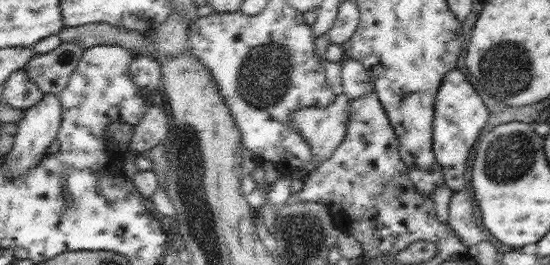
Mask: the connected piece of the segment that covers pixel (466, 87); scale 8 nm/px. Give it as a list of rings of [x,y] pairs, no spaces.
[[[459,69],[447,72],[434,101],[432,148],[435,159],[441,166],[445,184],[453,192],[461,191],[467,183],[465,180],[467,159],[475,141],[479,139],[479,133],[487,124],[487,119],[489,111],[481,101],[481,97],[477,95],[477,91],[465,79],[465,75]]]

